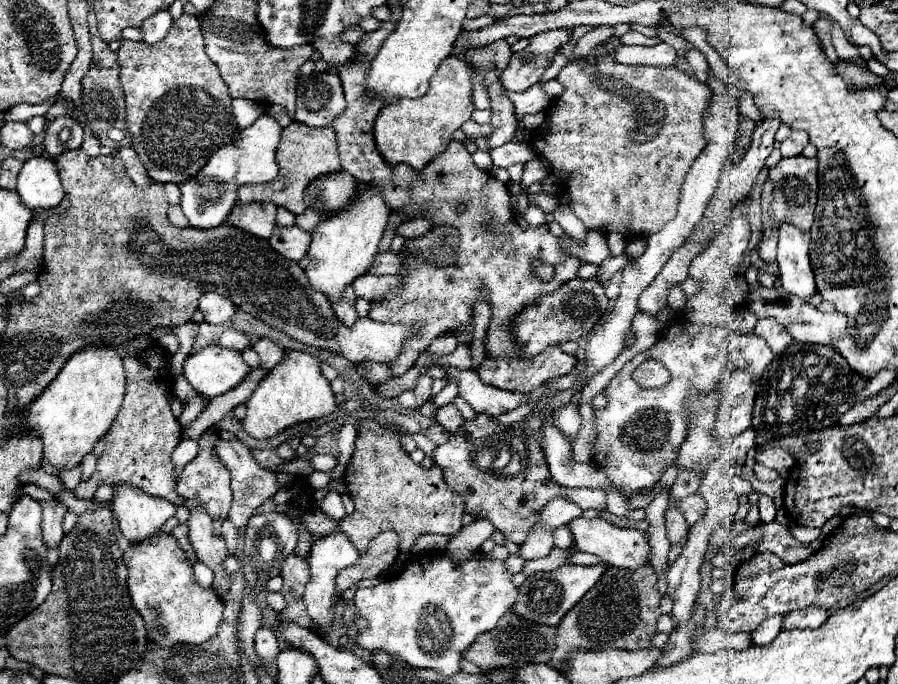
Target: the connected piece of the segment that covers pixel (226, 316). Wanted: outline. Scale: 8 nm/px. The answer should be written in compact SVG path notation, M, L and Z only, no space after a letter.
M206 292L198 300L198 310L204 314L208 324L226 324L236 312L236 306L226 296L220 296L216 292Z

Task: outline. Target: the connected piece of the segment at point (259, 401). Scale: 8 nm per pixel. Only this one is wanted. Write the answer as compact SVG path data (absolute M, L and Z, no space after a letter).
M284 350L282 362L264 376L252 398L246 402L248 414L244 418L244 430L254 438L270 438L296 422L322 418L334 412L334 392L330 390L330 382L322 376L320 364L320 358L308 352Z

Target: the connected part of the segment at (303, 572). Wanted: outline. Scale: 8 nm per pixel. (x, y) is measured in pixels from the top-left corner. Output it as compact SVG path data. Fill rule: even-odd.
M294 554L288 556L284 560L280 576L284 580L280 594L286 598L286 608L282 610L284 620L296 620L296 624L314 630L312 620L308 620L308 614L304 612L304 604L302 604L304 586L308 582L308 562L306 562L306 558L298 558Z

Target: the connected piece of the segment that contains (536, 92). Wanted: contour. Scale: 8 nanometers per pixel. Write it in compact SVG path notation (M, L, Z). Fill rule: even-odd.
M538 82L532 88L528 88L522 94L516 92L506 92L506 96L512 100L514 108L516 108L516 116L518 116L518 126L520 126L520 118L524 114L534 114L534 112L542 112L550 106L548 94L544 92L544 84Z

